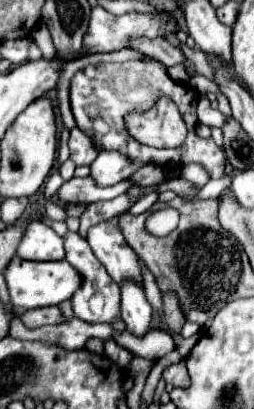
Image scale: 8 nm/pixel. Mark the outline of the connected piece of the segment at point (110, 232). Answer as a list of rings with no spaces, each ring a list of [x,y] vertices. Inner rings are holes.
[[[114,216],[110,220],[104,220],[88,230],[88,244],[94,252],[94,256],[102,262],[106,272],[120,282],[122,278],[134,278],[142,282],[142,274],[138,268],[138,258],[134,250],[126,244],[120,232],[120,216]]]

